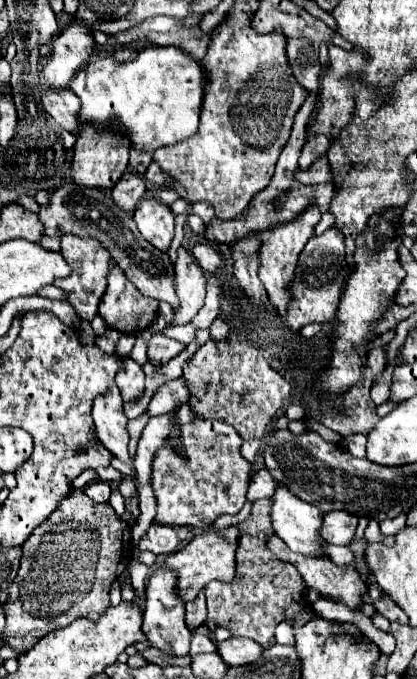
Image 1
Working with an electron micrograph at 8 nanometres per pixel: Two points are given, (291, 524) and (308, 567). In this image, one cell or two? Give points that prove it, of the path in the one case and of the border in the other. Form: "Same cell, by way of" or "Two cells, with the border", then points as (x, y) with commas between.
Two cells, with the border (274, 533), (293, 552), (308, 554), (309, 556), (325, 556)

